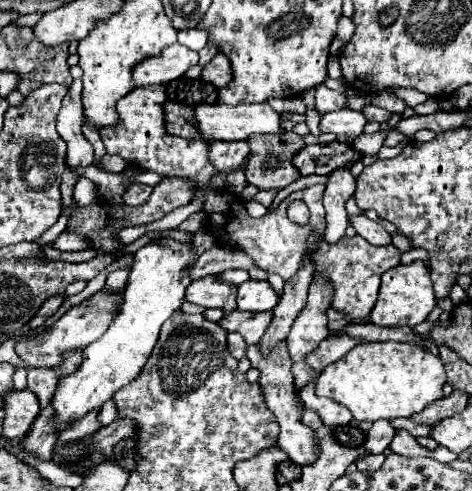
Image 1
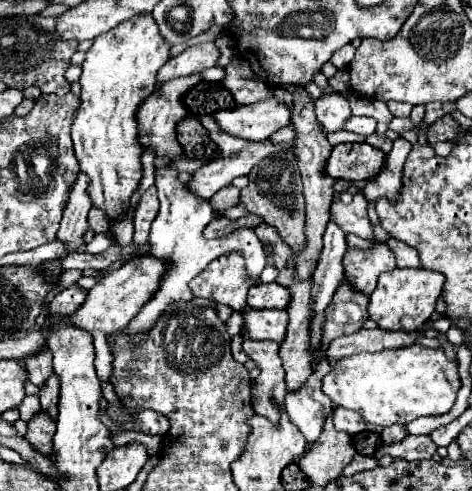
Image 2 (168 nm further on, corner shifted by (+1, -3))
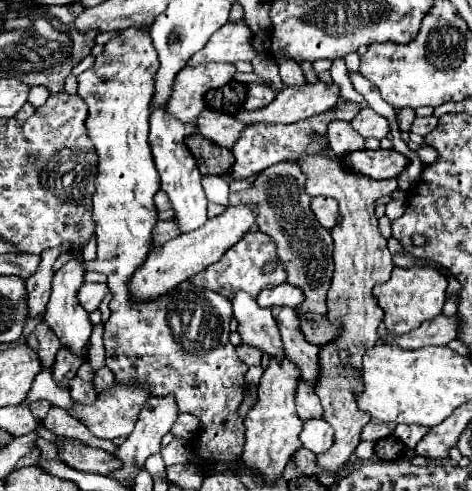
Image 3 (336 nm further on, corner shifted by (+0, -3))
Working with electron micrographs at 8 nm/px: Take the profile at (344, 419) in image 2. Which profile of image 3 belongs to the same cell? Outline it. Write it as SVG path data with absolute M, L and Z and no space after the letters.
M367 422L361 430L361 440L379 440L389 436L393 430L387 424L375 424L375 422Z

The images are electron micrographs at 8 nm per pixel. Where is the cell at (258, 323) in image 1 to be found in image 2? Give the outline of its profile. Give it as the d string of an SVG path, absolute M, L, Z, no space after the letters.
M246 310L244 328L252 340L274 340L282 344L288 326L286 310Z

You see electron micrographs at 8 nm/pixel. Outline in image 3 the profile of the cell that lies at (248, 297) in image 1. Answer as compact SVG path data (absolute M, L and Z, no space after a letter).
M279 284L275 288L267 288L263 292L259 292L257 296L257 304L263 308L271 308L271 306L289 306L289 308L297 308L303 302L303 292L291 284Z

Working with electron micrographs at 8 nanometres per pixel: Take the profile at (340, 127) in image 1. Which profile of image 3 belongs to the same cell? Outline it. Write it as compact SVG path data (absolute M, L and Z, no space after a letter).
M363 108L357 116L355 116L355 120L351 120L351 126L363 136L363 138L369 138L369 136L373 136L373 138L385 138L387 136L387 132L389 132L389 122L383 118L383 116L379 116L375 110L371 110L371 108Z

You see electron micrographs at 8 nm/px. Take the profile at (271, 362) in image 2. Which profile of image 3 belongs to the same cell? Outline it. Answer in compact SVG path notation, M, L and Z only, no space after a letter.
M237 292L233 300L233 316L239 322L241 340L261 352L283 360L283 344L269 308L261 308L247 292Z

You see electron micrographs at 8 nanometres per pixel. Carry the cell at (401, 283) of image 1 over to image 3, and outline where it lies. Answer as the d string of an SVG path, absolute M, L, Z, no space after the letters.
M393 268L391 278L383 284L375 284L373 296L377 298L379 306L385 312L385 326L391 332L397 334L407 334L413 328L419 328L421 322L431 320L441 314L443 302L445 302L445 288L447 288L447 278L439 274L433 268Z

